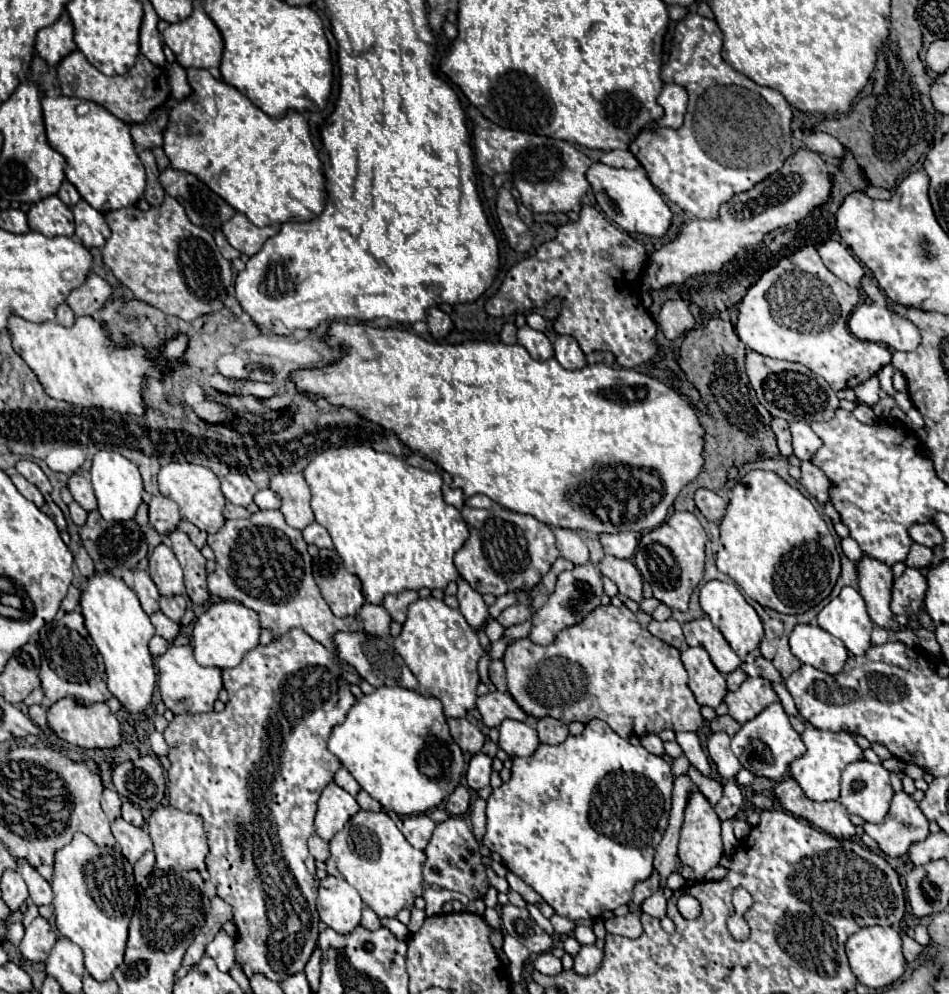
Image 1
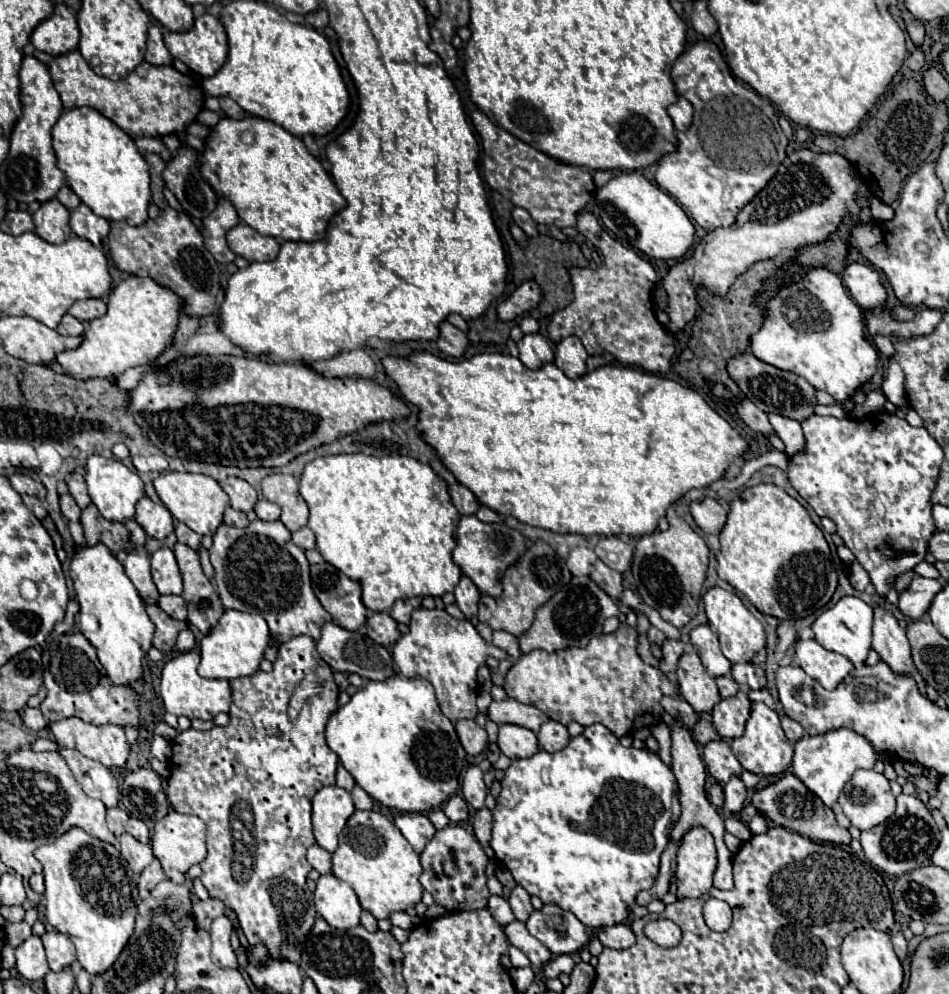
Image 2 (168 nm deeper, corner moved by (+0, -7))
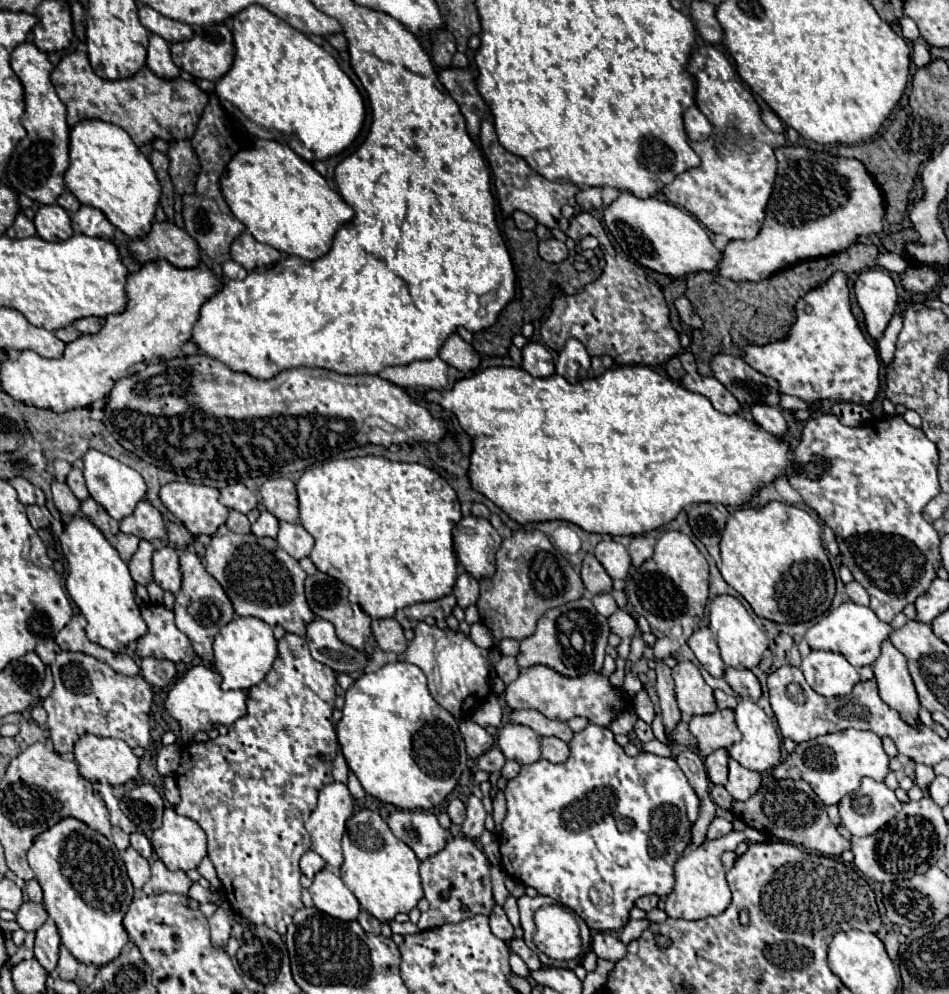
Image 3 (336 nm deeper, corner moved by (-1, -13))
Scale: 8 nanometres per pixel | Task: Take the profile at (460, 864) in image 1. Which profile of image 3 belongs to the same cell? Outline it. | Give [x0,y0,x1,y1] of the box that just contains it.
[417,838,495,930]

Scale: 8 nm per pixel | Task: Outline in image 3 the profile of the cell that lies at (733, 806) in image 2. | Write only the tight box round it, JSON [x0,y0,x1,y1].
[725,758,763,800]

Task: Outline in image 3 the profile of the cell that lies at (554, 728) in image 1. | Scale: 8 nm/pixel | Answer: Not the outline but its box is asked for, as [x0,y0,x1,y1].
[541,736,569,764]

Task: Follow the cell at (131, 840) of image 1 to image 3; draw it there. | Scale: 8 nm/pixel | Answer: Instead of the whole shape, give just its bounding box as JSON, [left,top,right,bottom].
[121,848,151,890]

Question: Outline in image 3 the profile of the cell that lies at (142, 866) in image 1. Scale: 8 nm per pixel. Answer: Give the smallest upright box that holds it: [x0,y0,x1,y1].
[143,860,191,894]

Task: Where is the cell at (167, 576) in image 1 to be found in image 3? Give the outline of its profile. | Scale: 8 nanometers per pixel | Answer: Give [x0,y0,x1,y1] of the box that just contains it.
[153,546,181,594]

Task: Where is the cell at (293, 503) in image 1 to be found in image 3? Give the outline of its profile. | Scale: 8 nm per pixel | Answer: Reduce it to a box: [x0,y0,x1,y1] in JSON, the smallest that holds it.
[259,478,299,524]

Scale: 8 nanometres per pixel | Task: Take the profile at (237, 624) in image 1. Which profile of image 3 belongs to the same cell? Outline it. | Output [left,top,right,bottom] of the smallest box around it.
[213,616,277,690]

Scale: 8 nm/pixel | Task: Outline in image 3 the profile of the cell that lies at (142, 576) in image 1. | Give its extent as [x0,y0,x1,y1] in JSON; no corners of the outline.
[129,540,153,586]

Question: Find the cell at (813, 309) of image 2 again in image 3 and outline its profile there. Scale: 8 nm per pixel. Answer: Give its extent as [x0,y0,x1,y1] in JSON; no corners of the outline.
[743,272,879,410]

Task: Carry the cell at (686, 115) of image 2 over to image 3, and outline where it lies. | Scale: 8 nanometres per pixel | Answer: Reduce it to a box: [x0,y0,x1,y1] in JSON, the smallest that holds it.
[683,106,713,140]

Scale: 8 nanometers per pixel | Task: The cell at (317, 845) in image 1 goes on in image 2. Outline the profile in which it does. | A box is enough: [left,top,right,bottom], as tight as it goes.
[308,844,332,874]

